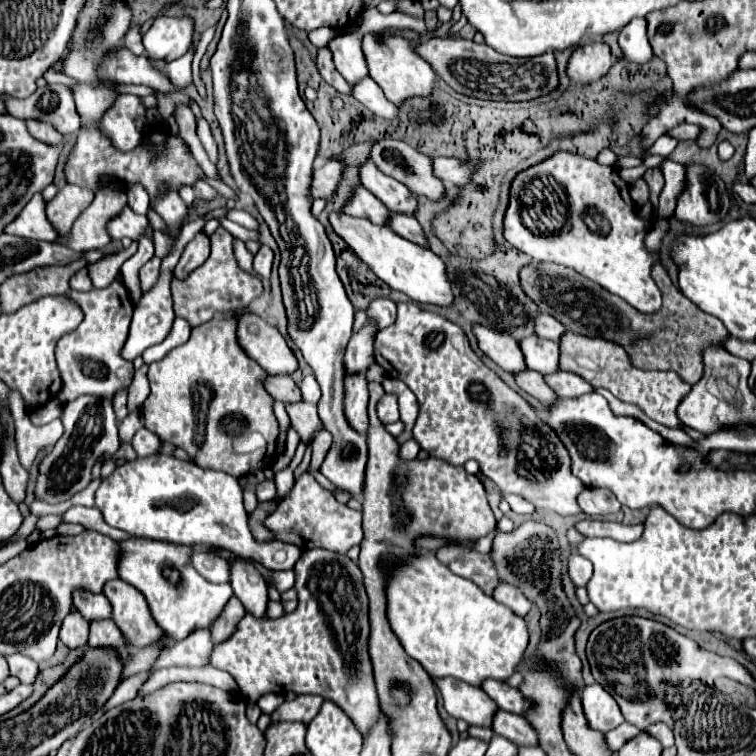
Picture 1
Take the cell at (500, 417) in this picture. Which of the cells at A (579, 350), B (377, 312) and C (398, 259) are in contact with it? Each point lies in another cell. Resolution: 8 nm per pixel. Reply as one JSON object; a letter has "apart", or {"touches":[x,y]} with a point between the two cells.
{"A":"apart","B":{"touches":[394,320]},"C":{"touches":[420,304]}}

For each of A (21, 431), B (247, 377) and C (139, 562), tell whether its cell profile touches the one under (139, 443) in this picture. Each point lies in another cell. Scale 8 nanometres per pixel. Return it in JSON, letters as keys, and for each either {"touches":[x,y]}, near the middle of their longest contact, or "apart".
{"A":"apart","B":{"touches":[153,433]},"C":"apart"}

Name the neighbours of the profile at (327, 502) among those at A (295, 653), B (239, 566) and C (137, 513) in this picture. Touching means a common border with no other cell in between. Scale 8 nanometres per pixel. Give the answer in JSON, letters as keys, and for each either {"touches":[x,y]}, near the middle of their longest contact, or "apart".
{"A":{"touches":[325,549]},"B":"apart","C":{"touches":[288,543]}}

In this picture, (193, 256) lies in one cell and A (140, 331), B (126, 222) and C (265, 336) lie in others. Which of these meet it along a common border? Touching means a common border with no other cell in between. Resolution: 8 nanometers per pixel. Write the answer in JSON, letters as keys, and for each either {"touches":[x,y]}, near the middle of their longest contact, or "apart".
{"A":{"touches":[182,253]},"B":"apart","C":"apart"}

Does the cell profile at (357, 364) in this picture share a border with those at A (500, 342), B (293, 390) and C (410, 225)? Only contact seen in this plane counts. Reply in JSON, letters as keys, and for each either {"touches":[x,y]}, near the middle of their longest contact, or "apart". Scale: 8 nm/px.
{"A":"apart","B":"apart","C":"apart"}

